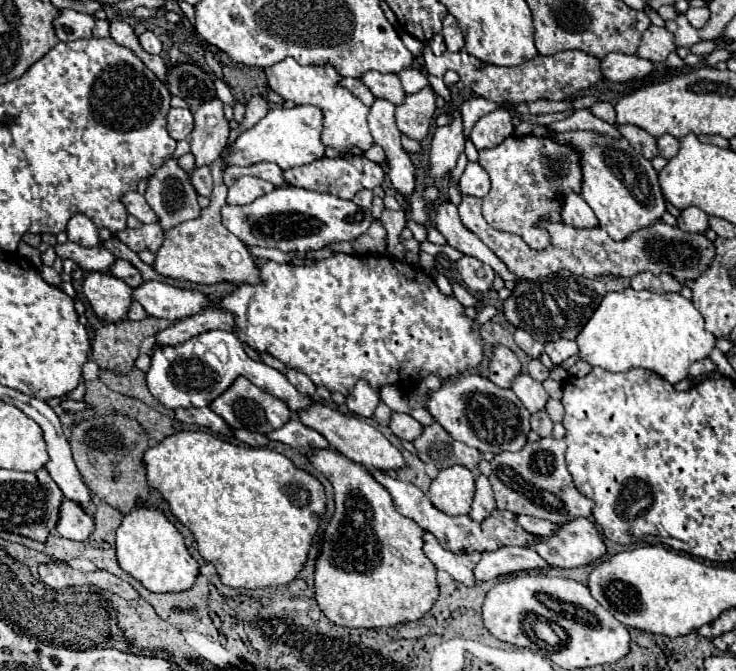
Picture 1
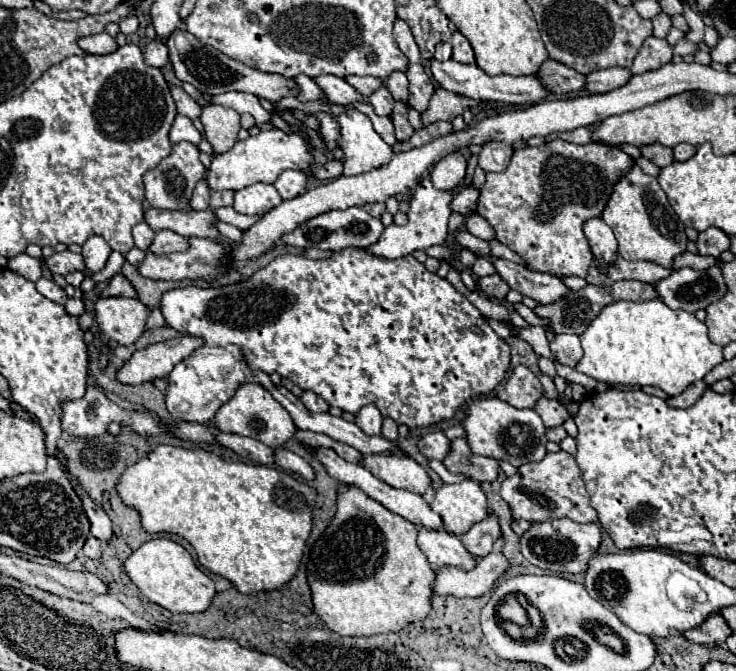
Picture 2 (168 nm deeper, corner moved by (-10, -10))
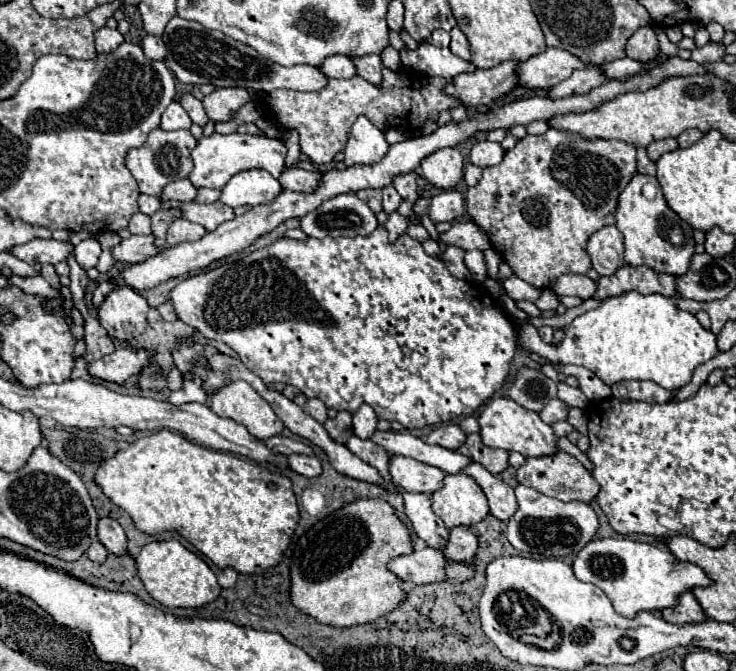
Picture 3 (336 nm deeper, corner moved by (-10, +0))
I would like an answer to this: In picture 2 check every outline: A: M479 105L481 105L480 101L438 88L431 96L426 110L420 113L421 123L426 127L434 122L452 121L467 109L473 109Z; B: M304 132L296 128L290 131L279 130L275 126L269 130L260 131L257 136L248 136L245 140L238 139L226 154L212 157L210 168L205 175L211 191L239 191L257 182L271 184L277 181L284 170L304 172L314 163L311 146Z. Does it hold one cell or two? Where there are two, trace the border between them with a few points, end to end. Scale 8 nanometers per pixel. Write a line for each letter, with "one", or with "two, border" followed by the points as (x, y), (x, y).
A: one
B: one

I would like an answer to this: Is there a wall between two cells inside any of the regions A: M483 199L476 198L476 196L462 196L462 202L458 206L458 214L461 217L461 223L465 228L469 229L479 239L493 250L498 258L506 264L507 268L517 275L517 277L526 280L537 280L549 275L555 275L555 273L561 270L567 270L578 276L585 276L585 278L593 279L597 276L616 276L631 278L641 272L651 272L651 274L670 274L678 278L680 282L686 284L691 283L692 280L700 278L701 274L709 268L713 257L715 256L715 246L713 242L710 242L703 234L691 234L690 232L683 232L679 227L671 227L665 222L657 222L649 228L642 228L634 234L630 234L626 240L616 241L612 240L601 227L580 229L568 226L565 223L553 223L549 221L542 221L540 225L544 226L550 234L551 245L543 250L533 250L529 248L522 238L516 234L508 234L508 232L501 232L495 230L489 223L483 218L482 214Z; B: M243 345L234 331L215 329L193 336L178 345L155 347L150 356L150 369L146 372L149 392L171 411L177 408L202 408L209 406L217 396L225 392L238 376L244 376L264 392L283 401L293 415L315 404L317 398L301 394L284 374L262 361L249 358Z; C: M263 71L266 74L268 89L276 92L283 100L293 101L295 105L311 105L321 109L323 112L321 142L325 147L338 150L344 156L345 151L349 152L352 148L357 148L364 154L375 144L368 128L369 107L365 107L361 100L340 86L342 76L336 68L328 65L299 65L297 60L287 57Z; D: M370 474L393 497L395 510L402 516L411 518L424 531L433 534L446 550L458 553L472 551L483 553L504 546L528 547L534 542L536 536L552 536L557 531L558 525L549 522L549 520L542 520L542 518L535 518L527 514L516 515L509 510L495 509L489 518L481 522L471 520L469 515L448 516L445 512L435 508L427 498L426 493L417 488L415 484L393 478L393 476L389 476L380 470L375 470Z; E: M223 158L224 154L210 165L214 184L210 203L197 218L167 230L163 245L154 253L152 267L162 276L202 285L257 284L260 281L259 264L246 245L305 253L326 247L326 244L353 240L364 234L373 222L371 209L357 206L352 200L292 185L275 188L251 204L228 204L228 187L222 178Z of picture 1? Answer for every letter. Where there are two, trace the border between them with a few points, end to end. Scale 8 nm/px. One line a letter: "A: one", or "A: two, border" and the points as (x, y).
A: one
B: one
C: one
D: two, border (516, 515), (516, 521), (526, 531), (536, 535)
E: two, border (226, 203), (220, 209), (220, 220), (234, 235), (246, 244)

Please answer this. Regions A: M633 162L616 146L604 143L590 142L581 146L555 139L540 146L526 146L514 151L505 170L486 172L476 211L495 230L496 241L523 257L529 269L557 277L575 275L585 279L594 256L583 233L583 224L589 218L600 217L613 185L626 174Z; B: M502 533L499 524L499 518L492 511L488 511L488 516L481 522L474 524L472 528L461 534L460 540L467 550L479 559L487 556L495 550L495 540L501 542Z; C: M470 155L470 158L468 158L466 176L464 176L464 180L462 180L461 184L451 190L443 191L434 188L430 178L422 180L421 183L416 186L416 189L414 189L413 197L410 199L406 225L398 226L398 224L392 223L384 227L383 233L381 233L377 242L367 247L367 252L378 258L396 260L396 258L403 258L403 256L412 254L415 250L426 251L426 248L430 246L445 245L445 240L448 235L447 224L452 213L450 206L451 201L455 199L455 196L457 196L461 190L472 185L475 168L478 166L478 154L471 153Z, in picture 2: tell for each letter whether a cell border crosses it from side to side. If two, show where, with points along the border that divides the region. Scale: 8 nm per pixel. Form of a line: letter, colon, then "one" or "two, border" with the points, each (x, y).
A: one
B: one
C: one

